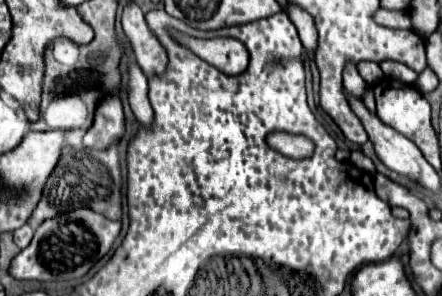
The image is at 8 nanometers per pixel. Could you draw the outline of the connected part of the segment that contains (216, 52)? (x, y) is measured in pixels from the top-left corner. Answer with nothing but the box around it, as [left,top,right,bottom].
[180,36,248,74]

